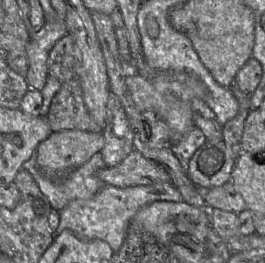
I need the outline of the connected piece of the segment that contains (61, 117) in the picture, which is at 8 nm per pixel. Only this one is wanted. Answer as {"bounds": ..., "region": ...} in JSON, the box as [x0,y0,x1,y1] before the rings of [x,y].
{"bounds":[46,34,103,133],"region":[[[66,34],[56,42],[50,51],[48,61],[48,75],[56,78],[61,86],[52,99],[46,118],[53,132],[75,129],[94,133],[102,133],[103,129],[94,121],[90,115],[83,97],[83,90],[78,75],[78,60],[76,58],[76,47],[70,34]]]}

